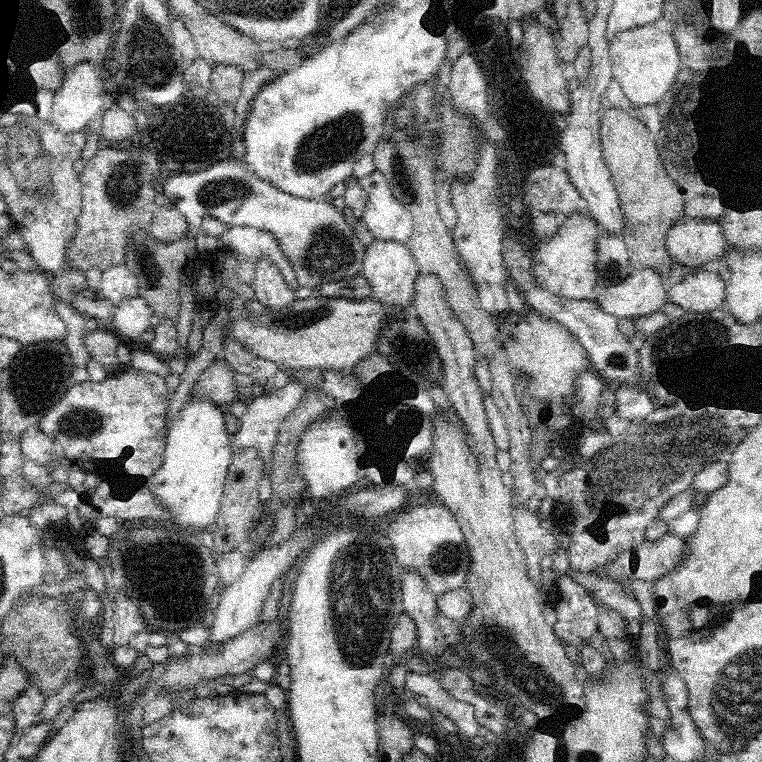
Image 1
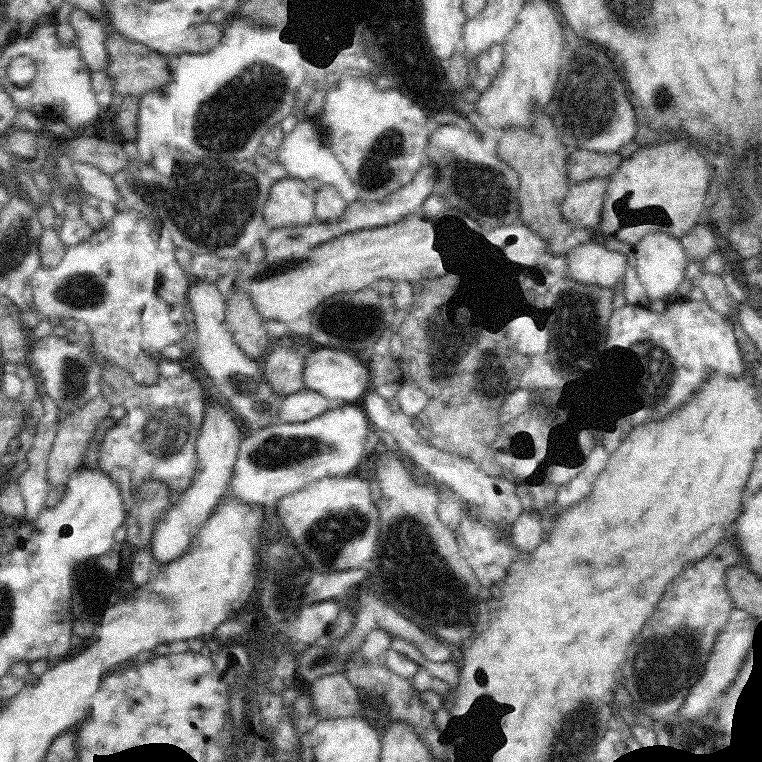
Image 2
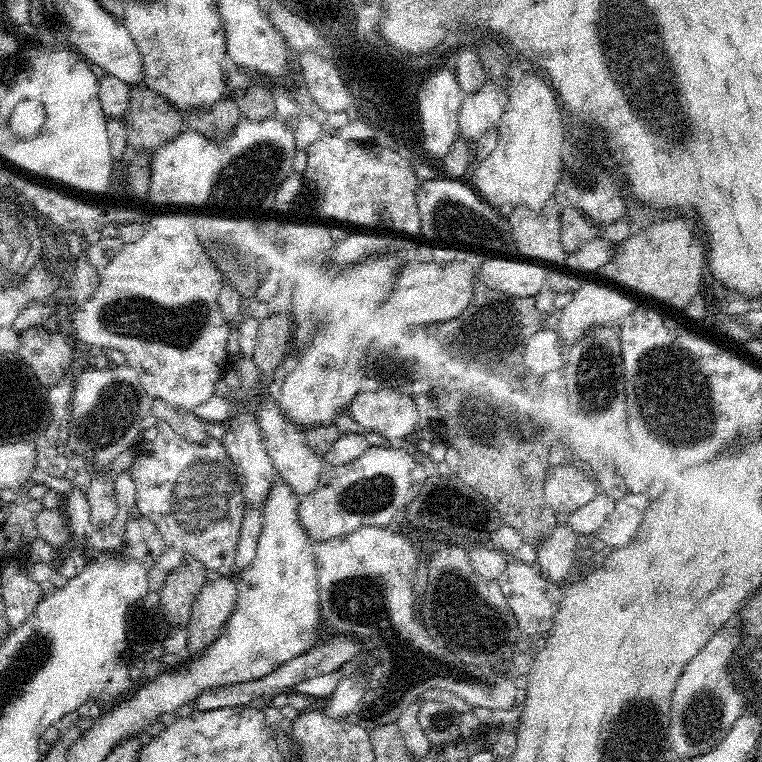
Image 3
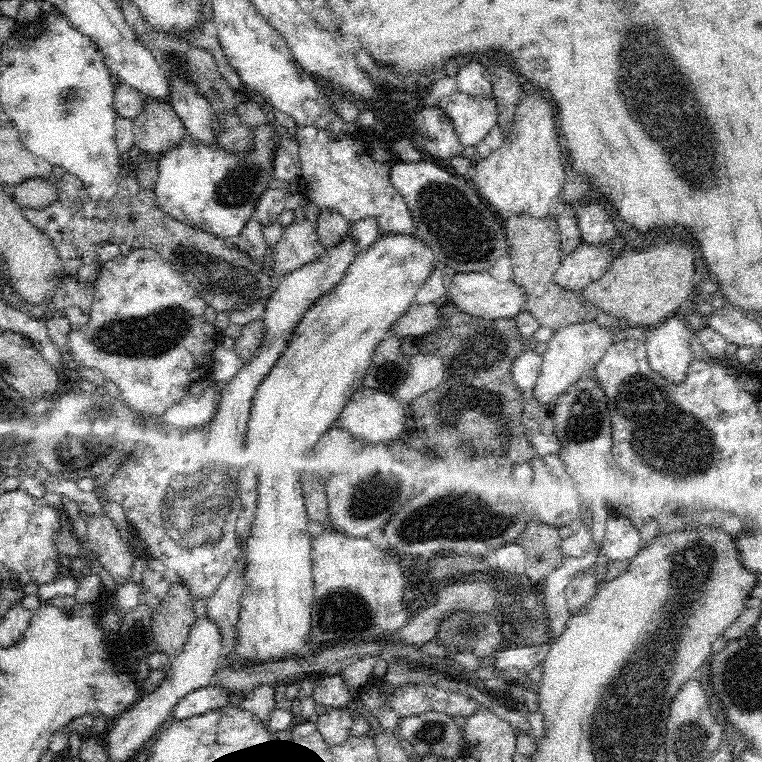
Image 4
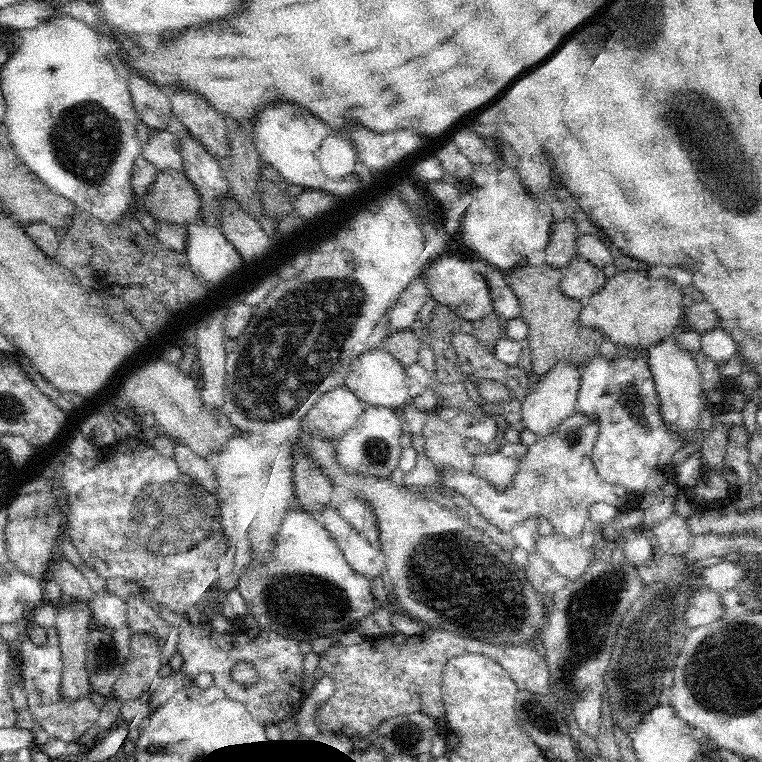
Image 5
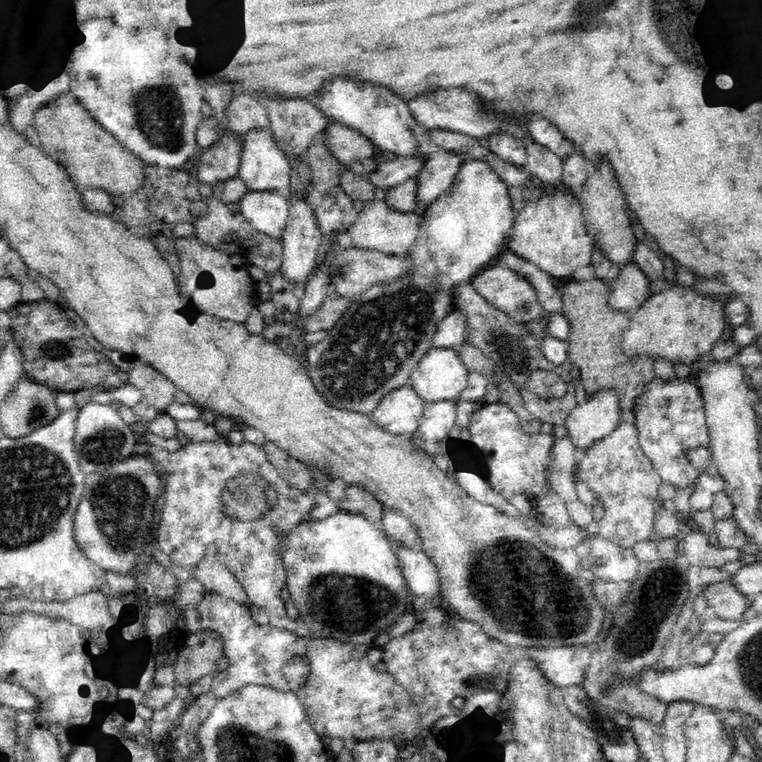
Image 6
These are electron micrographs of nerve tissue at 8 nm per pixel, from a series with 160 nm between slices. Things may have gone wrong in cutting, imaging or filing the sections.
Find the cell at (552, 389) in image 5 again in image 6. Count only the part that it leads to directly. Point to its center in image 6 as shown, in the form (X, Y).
(599, 414)

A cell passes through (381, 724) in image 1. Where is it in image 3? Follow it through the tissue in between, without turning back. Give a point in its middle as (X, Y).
(391, 753)

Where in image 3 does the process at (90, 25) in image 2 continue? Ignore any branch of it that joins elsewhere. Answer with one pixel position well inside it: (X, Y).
(114, 93)

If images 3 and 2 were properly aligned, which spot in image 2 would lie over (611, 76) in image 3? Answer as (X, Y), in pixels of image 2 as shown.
(607, 31)

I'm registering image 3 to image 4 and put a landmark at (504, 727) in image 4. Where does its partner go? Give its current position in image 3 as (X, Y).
(504, 724)

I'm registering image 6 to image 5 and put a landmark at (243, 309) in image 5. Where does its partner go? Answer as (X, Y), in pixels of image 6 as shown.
(334, 299)

